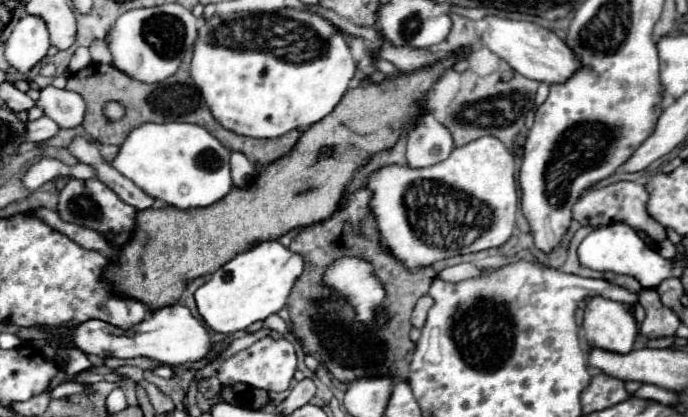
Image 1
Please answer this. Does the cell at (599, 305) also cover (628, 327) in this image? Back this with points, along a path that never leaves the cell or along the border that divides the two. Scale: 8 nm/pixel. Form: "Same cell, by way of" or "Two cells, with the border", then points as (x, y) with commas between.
Same cell, by way of (613, 312)

